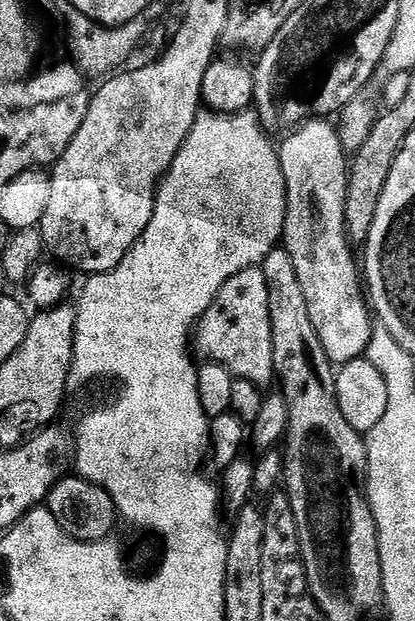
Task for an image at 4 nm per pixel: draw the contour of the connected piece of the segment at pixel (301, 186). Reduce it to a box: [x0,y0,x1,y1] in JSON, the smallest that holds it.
[278,120,374,364]

